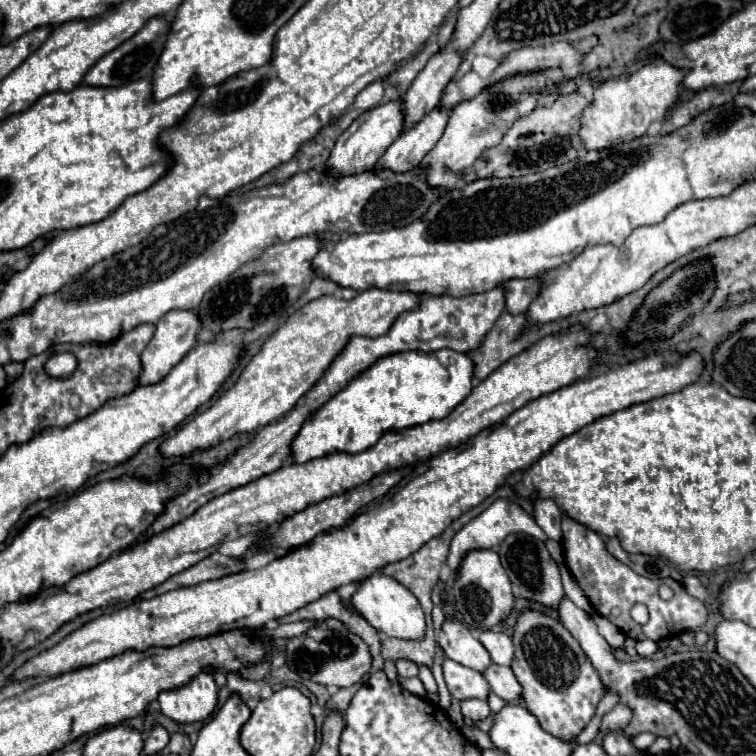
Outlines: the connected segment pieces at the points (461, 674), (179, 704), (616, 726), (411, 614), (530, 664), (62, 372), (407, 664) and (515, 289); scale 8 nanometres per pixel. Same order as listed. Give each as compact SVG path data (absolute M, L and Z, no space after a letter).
M446 658L442 662L442 668L444 668L444 678L446 678L452 698L456 698L456 700L468 700L468 698L488 700L490 686L480 672L466 668L450 658Z
M200 672L192 682L178 690L162 692L158 696L160 710L176 724L204 722L218 704L218 686L208 672Z
M616 704L610 712L606 712L602 716L602 722L600 722L600 732L610 732L610 730L622 730L628 722L630 722L630 708L624 706L624 704Z
M374 574L372 578L364 580L360 590L354 592L350 602L376 630L386 632L392 638L404 638L416 642L426 634L426 620L424 620L424 612L420 610L420 602L408 588L404 588L400 582L396 582L390 576Z
M528 610L520 614L512 640L516 648L512 670L524 688L522 698L526 708L552 736L560 740L578 736L594 718L596 706L606 694L600 676L592 668L588 656L582 652L572 634L562 626L562 622L548 618L542 612Z
M54 354L48 364L46 364L46 372L54 378L66 378L74 372L76 362L72 362L72 354Z
M398 660L396 668L398 668L398 674L402 678L414 678L418 674L418 664L414 664L410 660Z
M514 278L512 282L504 284L506 290L506 310L510 314L524 314L528 306L532 304L532 298L536 298L536 290L540 290L540 282L536 278Z

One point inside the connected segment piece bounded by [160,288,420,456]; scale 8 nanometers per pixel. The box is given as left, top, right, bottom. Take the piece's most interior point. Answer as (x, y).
(290, 363)

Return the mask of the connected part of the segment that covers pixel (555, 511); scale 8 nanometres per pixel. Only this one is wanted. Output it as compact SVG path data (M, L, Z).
M536 500L534 502L534 520L548 534L548 538L562 540L562 512L554 500Z

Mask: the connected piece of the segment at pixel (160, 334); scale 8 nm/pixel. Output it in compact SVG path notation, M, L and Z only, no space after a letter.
M172 310L165 314L156 324L152 340L142 352L142 374L140 384L156 384L160 382L170 368L184 358L184 354L194 347L198 340L200 318L197 314L187 310Z

